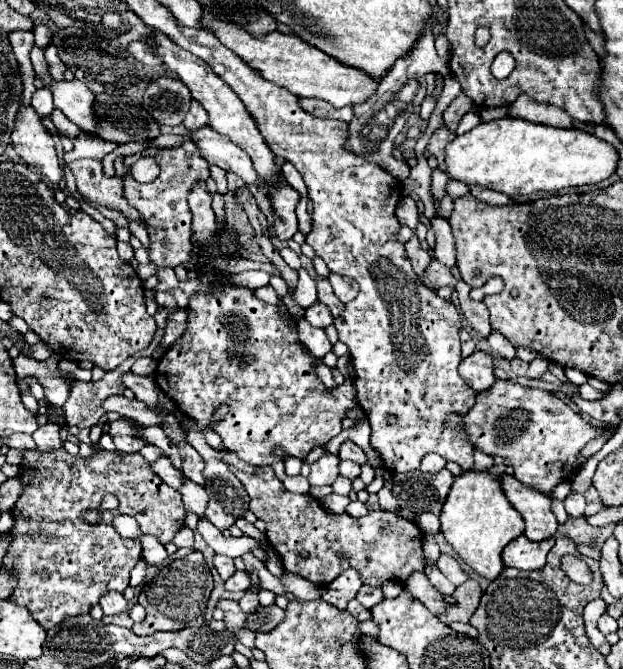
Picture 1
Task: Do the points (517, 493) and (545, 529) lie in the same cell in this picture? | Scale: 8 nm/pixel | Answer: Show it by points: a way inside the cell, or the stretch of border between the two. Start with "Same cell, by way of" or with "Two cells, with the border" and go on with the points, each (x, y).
Same cell, by way of (536, 506)

